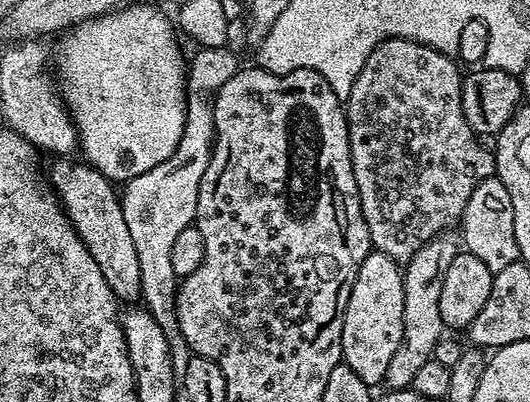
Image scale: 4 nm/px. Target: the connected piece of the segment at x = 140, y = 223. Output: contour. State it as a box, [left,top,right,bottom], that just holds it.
[119,45,240,336]

